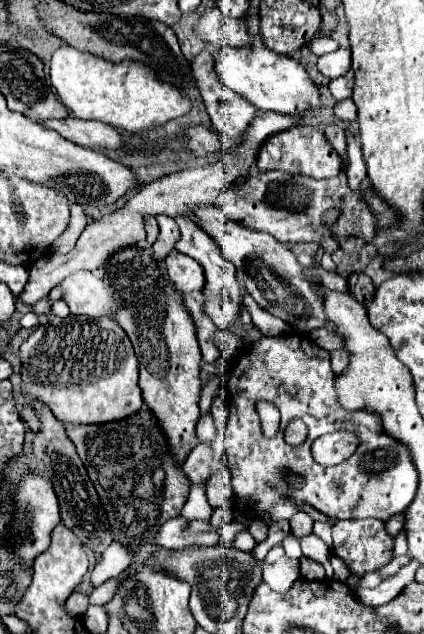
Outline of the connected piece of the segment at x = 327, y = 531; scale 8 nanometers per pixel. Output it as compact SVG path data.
M315 522L312 532L324 540L331 549L331 554L333 555L332 547L332 527L327 522Z

